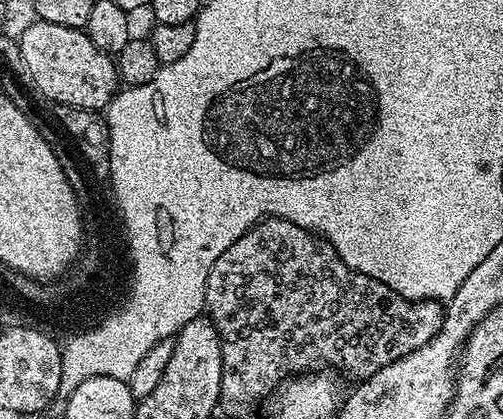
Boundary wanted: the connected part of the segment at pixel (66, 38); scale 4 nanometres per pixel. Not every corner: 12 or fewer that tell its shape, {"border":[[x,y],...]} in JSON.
{"border":[[35,19],[24,73],[54,105],[105,110],[115,58],[81,29]]}

